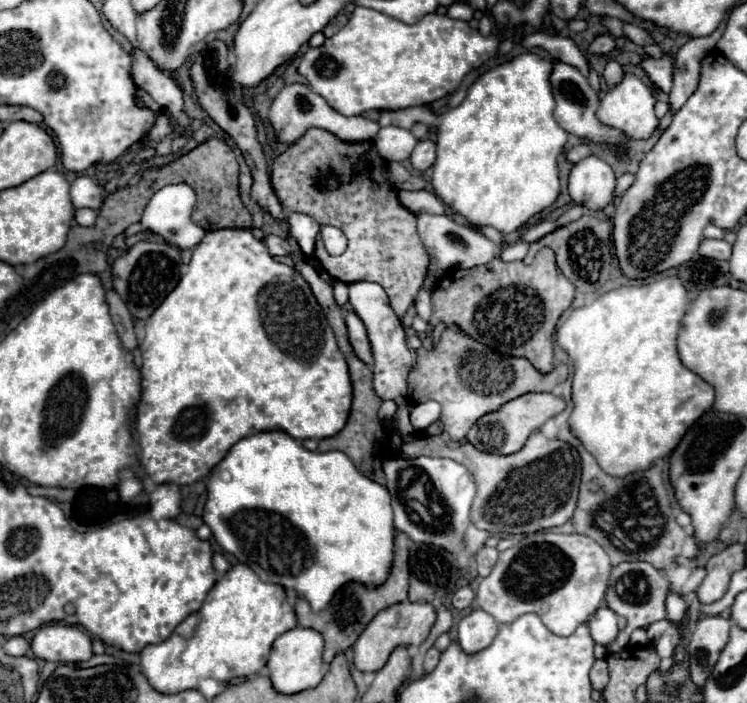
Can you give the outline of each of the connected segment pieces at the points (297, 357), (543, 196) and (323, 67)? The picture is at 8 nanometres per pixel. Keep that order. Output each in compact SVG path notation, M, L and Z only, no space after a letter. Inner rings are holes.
M219 229L219 231L209 231L203 241L195 247L193 257L189 261L189 271L183 275L179 281L179 287L167 295L167 299L159 305L159 311L151 315L145 323L145 339L139 345L141 349L141 401L137 405L137 417L135 417L135 433L137 441L141 447L141 463L145 467L145 473L155 481L155 483L177 483L177 485L191 485L211 473L211 469L229 453L229 449L255 433L261 431L283 431L291 435L293 439L325 439L337 435L349 417L351 409L351 399L353 399L353 389L351 389L351 379L349 379L349 369L347 363L337 347L335 335L317 303L313 297L307 281L293 269L287 267L279 261L275 261L265 243L261 239L255 239L249 229ZM233 399L243 399L243 401L253 401L255 405L261 407L259 419L231 419L231 405Z
M519 55L509 63L503 63L485 75L481 75L467 91L463 103L449 109L437 119L437 161L433 165L431 185L435 195L461 213L475 227L495 227L501 233L513 233L533 215L551 207L561 191L557 157L561 155L567 133L555 123L549 73L551 61L539 55Z
M355 7L343 29L321 47L309 47L299 63L299 73L337 113L361 115L363 111L395 111L427 105L453 93L463 77L497 51L497 37L483 37L465 21L437 13L407 25L375 9Z

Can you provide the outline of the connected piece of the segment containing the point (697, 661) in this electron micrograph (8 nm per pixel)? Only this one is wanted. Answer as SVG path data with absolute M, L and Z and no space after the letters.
M701 617L695 625L695 631L689 635L691 679L699 687L711 675L711 669L715 667L717 657L729 639L729 627L731 627L729 619Z

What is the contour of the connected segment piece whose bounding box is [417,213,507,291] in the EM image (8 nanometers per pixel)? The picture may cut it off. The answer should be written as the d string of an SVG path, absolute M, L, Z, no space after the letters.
M417 213L417 227L419 227L419 237L423 241L423 247L425 247L427 255L429 255L429 267L427 267L427 275L425 275L425 283L423 283L423 287L427 291L435 289L439 271L471 269L471 267L477 267L477 265L485 265L507 247L507 243L505 245L495 245L483 233L479 233L479 231L471 229L471 227L459 225L453 219L449 219L447 215Z

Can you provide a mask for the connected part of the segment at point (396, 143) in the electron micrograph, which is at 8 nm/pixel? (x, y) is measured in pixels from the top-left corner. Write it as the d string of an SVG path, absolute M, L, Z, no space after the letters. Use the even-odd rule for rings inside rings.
M381 127L379 135L375 137L375 147L379 155L387 161L405 161L413 153L417 139L411 131L401 127Z

